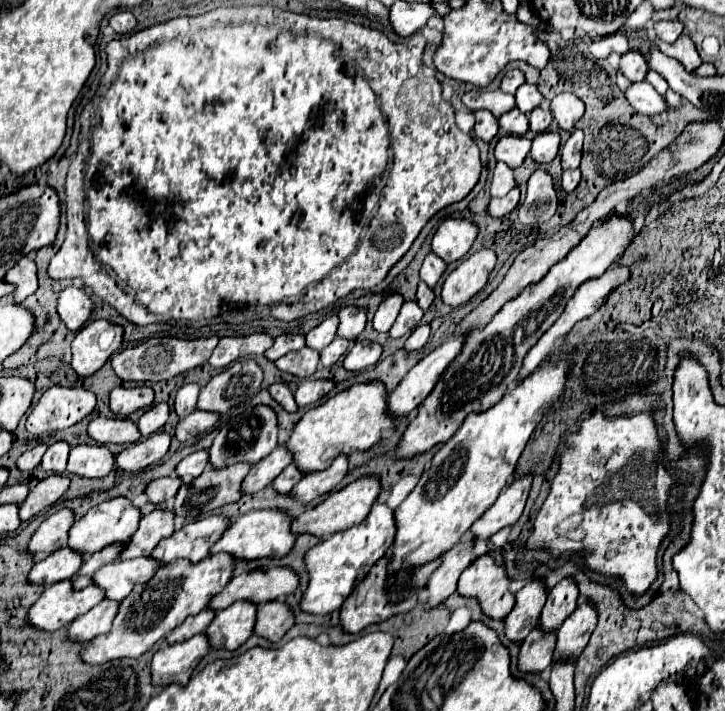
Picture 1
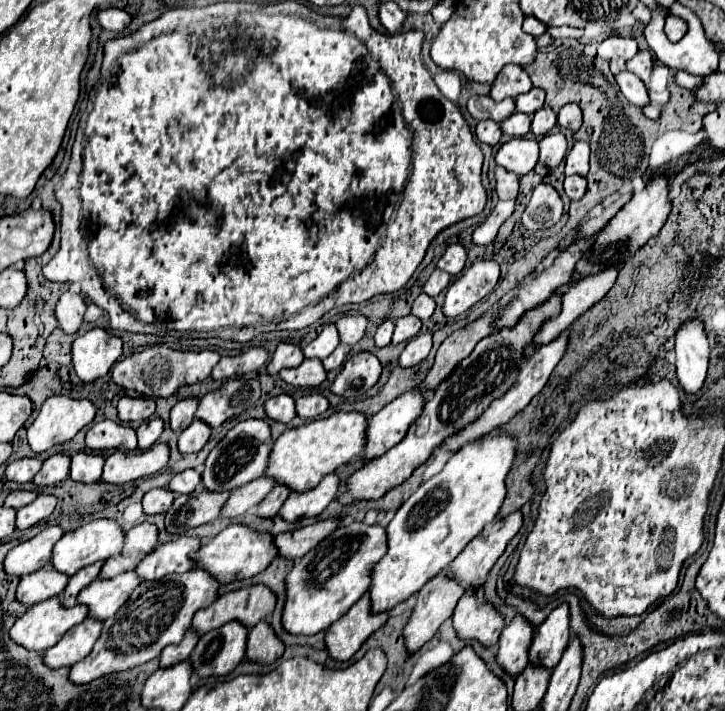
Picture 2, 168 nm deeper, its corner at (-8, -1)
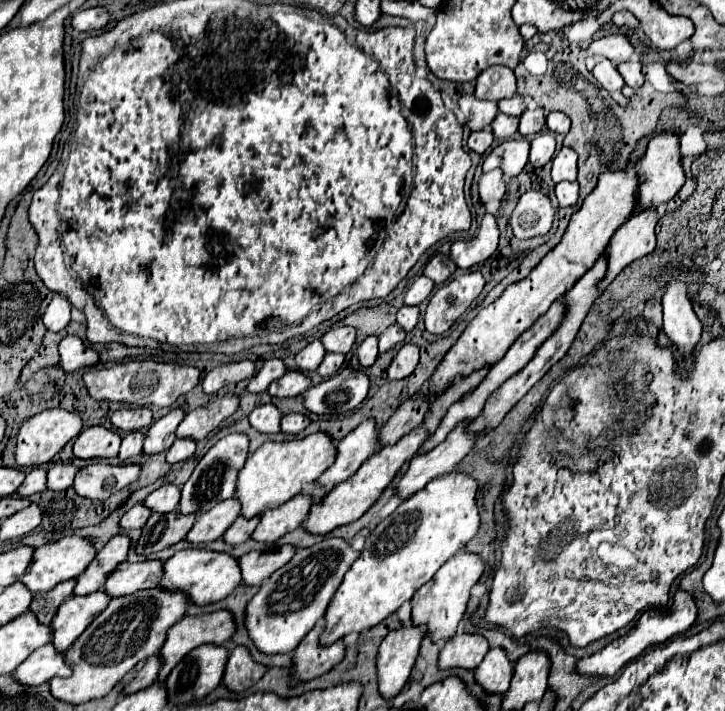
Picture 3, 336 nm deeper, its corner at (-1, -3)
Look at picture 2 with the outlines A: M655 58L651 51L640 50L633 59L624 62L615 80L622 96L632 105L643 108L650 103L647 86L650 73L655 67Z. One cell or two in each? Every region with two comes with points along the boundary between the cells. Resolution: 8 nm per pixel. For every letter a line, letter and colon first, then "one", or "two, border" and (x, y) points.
A: two, border (623, 65), (634, 74), (645, 84)

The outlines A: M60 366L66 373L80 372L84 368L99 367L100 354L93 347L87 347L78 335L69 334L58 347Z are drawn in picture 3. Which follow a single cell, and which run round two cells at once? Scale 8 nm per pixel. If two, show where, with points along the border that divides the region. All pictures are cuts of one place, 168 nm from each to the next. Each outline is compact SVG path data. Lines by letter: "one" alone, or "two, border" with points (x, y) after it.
A: one

